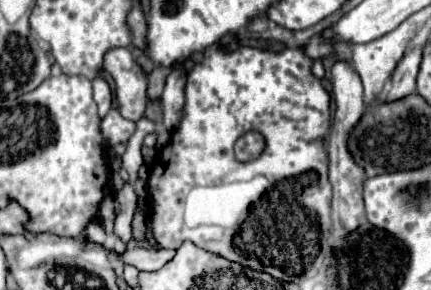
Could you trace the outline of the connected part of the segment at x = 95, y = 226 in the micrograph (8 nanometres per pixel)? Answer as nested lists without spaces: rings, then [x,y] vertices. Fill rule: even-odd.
[[[101,219],[91,221],[91,223],[87,225],[85,233],[87,233],[87,237],[89,237],[91,241],[95,241],[95,243],[105,243],[105,241],[107,241],[107,233],[105,233],[105,227],[103,227],[103,221],[101,221]]]

